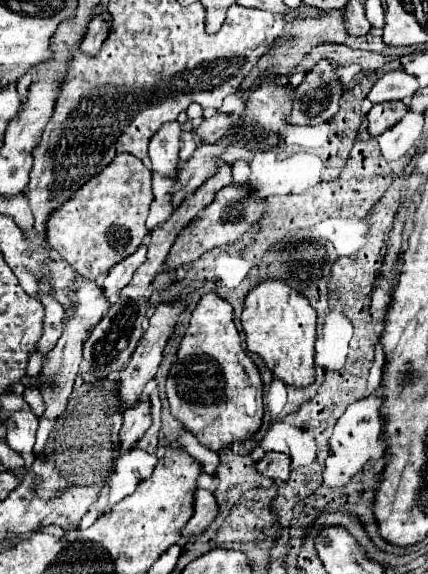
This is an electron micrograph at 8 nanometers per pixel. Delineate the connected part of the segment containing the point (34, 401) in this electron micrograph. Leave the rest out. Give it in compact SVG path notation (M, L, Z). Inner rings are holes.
M34 385L26 387L22 397L24 397L24 401L26 401L28 405L32 405L32 407L34 407L34 411L38 413L38 417L44 413L44 401L42 401L42 397L40 397L40 391L38 391Z

